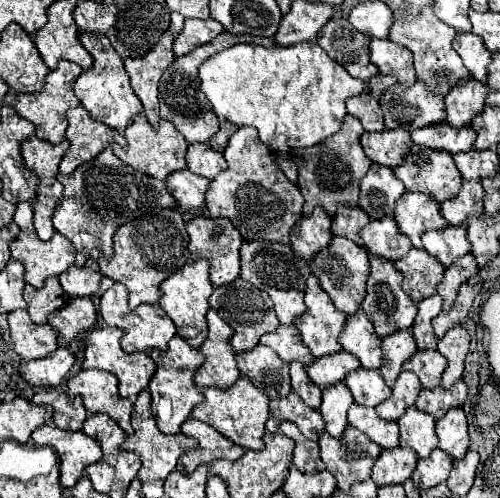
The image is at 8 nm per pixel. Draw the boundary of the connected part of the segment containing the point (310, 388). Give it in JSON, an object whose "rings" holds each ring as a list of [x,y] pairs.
{"rings":[[[301,361],[291,363],[291,385],[293,385],[293,393],[297,393],[309,407],[319,409],[321,389],[309,379],[305,365]]]}

